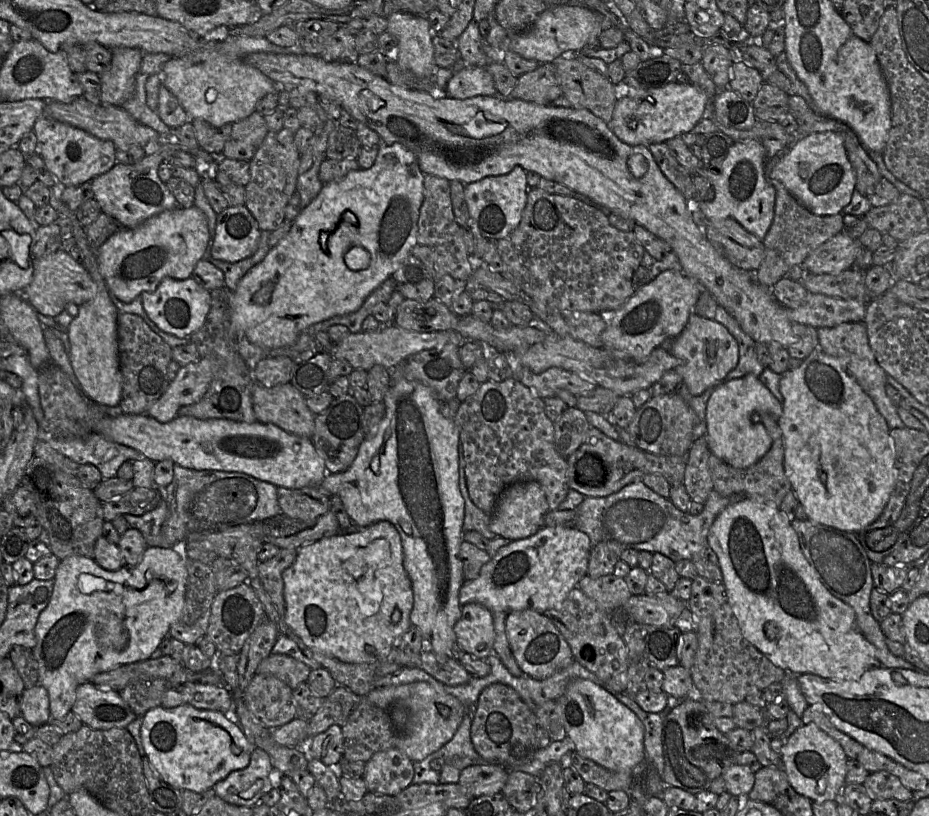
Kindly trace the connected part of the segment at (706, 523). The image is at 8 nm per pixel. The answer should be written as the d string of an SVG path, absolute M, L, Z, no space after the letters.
M636 480L608 496L585 497L575 509L575 528L589 536L591 548L602 543L618 557L624 550L634 549L661 553L673 562L681 559L692 561L695 555L704 555L714 565L718 565L718 557L709 546L707 536L718 514L737 501L738 499L722 497L712 490L703 510L692 515L682 512L669 499L648 488L642 480Z

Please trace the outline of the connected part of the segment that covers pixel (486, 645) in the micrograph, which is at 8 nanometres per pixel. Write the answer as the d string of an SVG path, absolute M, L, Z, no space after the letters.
M468 603L461 607L461 617L454 626L456 644L464 652L485 660L490 655L497 655L494 651L495 629L493 613L479 603Z

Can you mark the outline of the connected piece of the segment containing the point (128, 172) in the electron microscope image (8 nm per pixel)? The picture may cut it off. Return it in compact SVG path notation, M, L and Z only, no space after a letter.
M177 141L150 142L143 147L145 156L137 163L116 163L108 172L91 180L94 199L105 212L121 222L125 228L134 228L145 220L167 210L180 207L172 192L158 175L158 167L177 151L189 153L190 149Z

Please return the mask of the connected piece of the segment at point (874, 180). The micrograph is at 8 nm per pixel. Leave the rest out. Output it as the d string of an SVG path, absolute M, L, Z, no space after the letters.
M846 130L844 145L851 166L856 173L855 189L863 196L868 197L874 193L883 176L853 130Z

